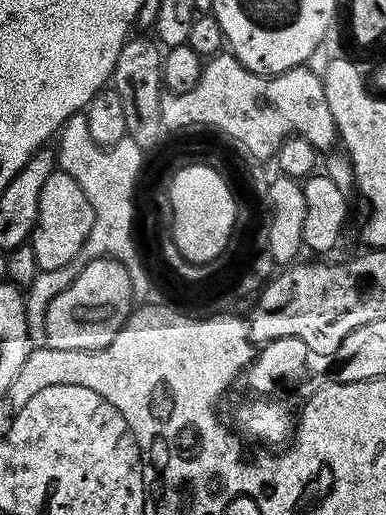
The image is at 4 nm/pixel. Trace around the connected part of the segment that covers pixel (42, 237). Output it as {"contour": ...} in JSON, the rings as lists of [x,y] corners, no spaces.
{"contour":[[[54,171],[52,178],[48,178],[44,186],[44,194],[40,194],[38,224],[34,227],[32,237],[32,247],[39,269],[46,272],[68,266],[86,247],[93,225],[94,211],[78,183],[68,173]]]}

